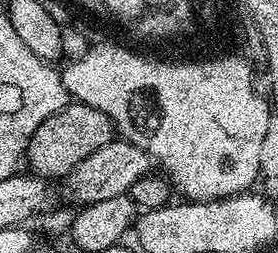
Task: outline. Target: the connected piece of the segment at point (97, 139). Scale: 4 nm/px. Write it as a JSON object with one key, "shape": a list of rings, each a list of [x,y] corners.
{"shape":[[[72,101],[45,119],[41,128],[37,128],[26,148],[25,162],[32,166],[28,167],[40,178],[63,180],[73,172],[73,168],[77,168],[77,164],[112,142],[116,134],[116,128],[105,112],[89,108],[84,102]]]}

